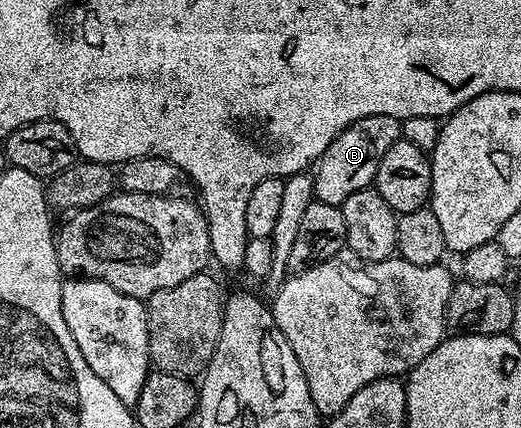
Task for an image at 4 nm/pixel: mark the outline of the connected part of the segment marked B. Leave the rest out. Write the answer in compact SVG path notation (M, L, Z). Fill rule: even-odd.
M365 115L365 119L357 119L345 131L341 131L325 147L313 169L315 178L315 200L330 205L342 206L353 191L368 188L377 175L377 167L381 167L381 159L385 159L385 151L393 147L401 139L400 118L389 115Z

